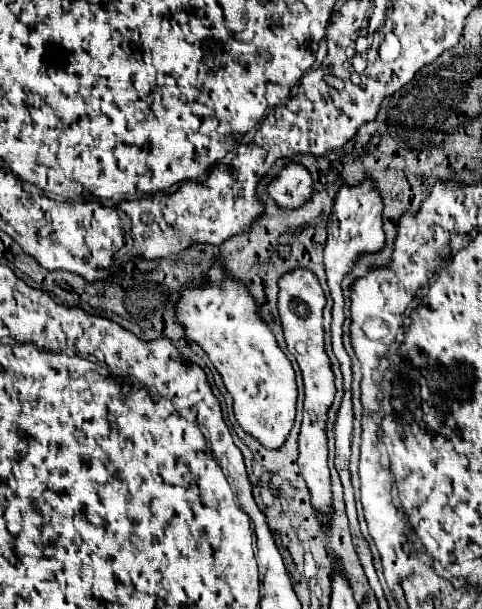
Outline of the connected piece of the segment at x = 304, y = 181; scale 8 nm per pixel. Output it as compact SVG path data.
M290 163L282 169L278 179L274 179L268 185L270 197L278 203L282 209L294 209L312 195L312 177L300 163Z

